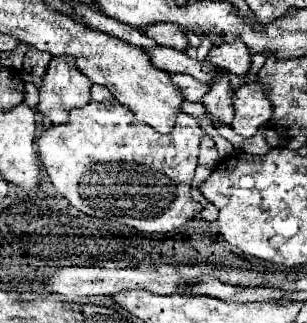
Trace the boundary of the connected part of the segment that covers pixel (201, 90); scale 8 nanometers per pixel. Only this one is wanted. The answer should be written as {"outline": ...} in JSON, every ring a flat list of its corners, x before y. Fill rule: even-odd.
{"outline":[[171,74,171,80,181,88,183,96,189,102,201,102,201,98,209,92,207,84,201,84,199,80,193,80,193,76,185,76,185,74]]}

